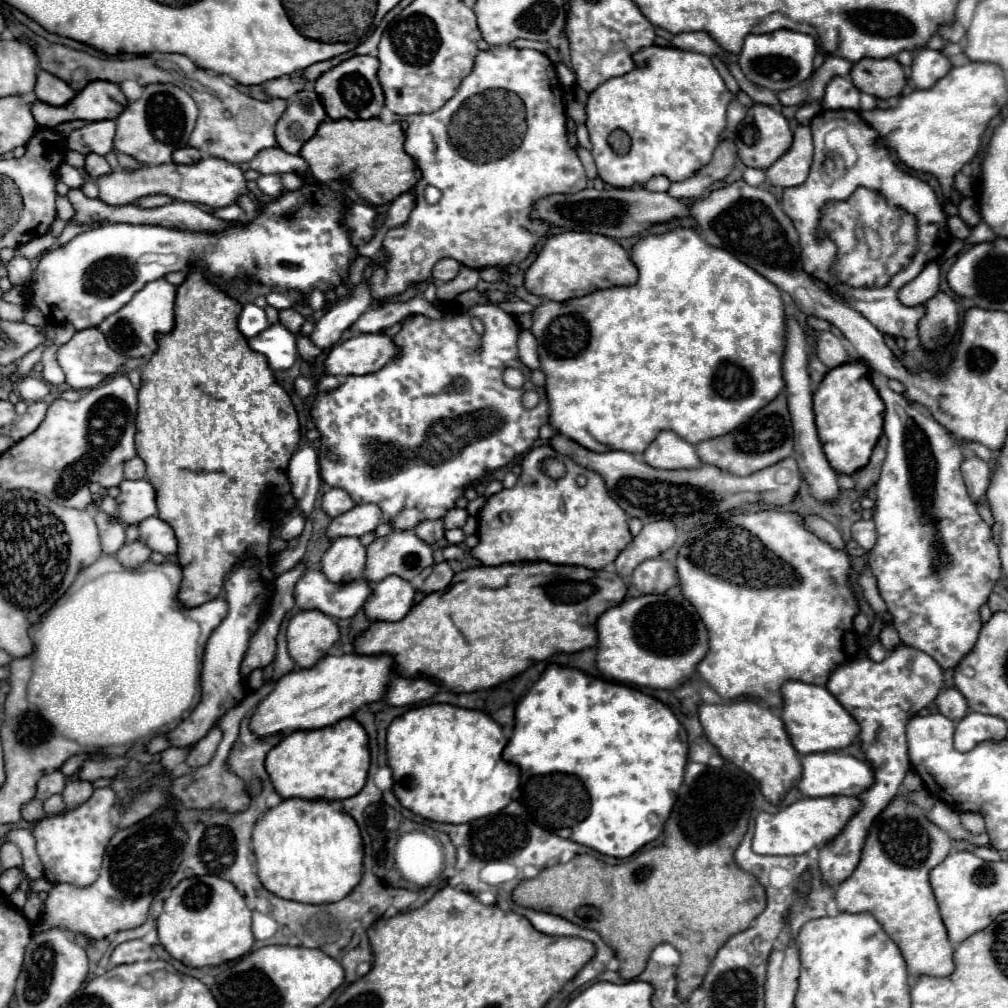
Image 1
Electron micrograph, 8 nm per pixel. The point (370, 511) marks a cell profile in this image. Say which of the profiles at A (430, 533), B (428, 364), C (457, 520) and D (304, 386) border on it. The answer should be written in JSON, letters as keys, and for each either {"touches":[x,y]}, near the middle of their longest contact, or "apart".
{"A":"apart","B":{"touches":[373,503]},"C":"apart","D":"apart"}

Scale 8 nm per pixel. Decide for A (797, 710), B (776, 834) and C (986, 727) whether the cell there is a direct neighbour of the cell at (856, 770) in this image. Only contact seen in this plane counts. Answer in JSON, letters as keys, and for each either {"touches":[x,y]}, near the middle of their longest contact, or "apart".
{"A":{"touches":[821,751]},"B":{"touches":[830,795]},"C":"apart"}

